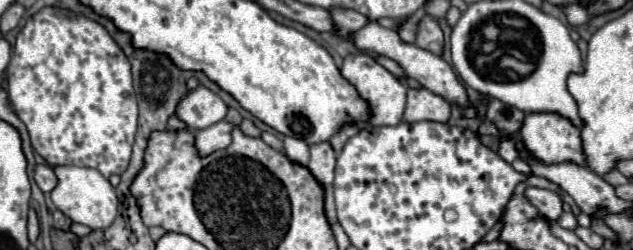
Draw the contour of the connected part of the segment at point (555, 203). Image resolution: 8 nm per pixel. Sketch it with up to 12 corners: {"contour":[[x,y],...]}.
{"contour":[[527,186],[525,196],[549,220],[557,222],[563,200],[557,192]]}

